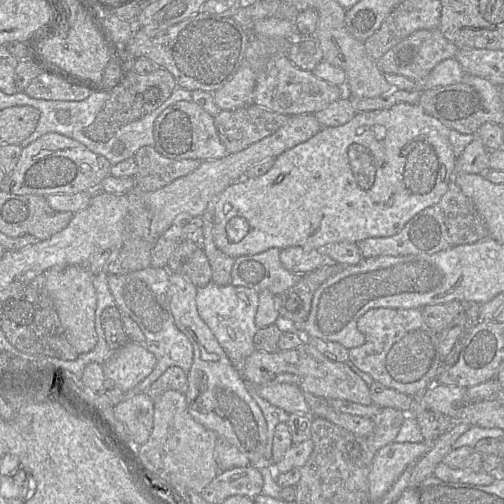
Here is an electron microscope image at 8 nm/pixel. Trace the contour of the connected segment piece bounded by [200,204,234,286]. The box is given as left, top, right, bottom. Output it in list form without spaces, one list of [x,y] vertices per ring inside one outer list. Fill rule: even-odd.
[[[213,204],[200,219],[204,235],[203,250],[211,266],[212,282],[218,286],[231,284],[231,272],[234,264],[234,258],[223,253],[215,245],[213,237]]]

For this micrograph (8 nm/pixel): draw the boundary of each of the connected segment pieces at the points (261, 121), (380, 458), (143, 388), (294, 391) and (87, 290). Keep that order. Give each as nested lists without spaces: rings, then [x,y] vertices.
[[[248,104],[234,110],[221,110],[214,121],[228,154],[234,154],[270,136],[289,118],[262,106]]]
[[[393,442],[375,454],[368,480],[367,502],[381,500],[403,472],[431,448],[431,443]]]
[[[152,266],[126,274],[108,274],[108,286],[114,297],[115,305],[121,315],[129,316],[138,324],[146,338],[146,348],[157,359],[152,372],[133,389],[126,392],[126,396],[146,393],[150,386],[171,366],[180,367],[186,373],[192,366],[193,346],[187,336],[176,326],[169,307],[170,274],[167,267]]]
[[[287,383],[264,384],[256,387],[258,395],[288,414],[307,415],[311,413],[303,392],[295,385]]]
[[[81,266],[49,269],[44,274],[48,293],[54,303],[68,342],[78,354],[92,351],[97,344],[95,329],[97,296],[93,284],[95,275]]]

